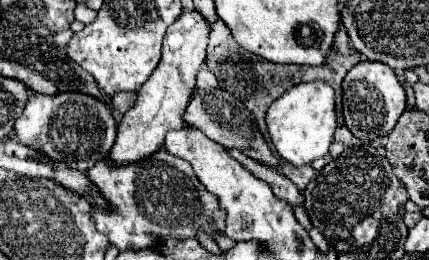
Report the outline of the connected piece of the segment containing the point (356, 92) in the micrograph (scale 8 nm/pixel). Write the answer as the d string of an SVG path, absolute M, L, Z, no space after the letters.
M360 61L354 65L342 81L342 91L344 123L362 141L374 141L376 137L388 135L406 109L406 93L402 83L388 65L378 61Z

